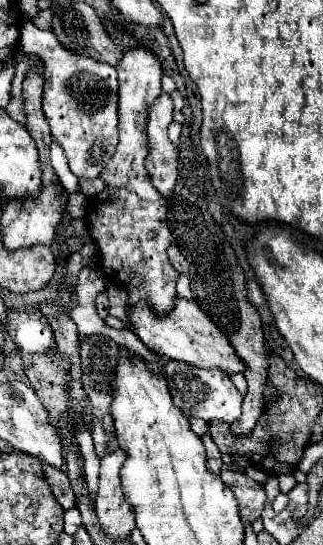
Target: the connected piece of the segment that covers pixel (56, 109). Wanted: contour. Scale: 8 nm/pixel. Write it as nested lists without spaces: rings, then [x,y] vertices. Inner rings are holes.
[[[33,21],[21,27],[21,49],[37,55],[45,63],[45,89],[41,109],[49,123],[53,139],[63,147],[69,169],[77,177],[95,179],[113,157],[117,147],[119,117],[117,117],[117,71],[111,65],[99,63],[85,55],[75,55],[65,49],[53,31],[41,31]]]

